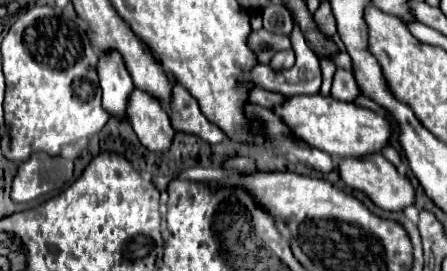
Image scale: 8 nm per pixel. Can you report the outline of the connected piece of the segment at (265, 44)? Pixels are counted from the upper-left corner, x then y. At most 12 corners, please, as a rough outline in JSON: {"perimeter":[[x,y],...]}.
{"perimeter":[[266,29],[248,35],[248,47],[258,63],[270,63],[286,51],[290,39]]}

